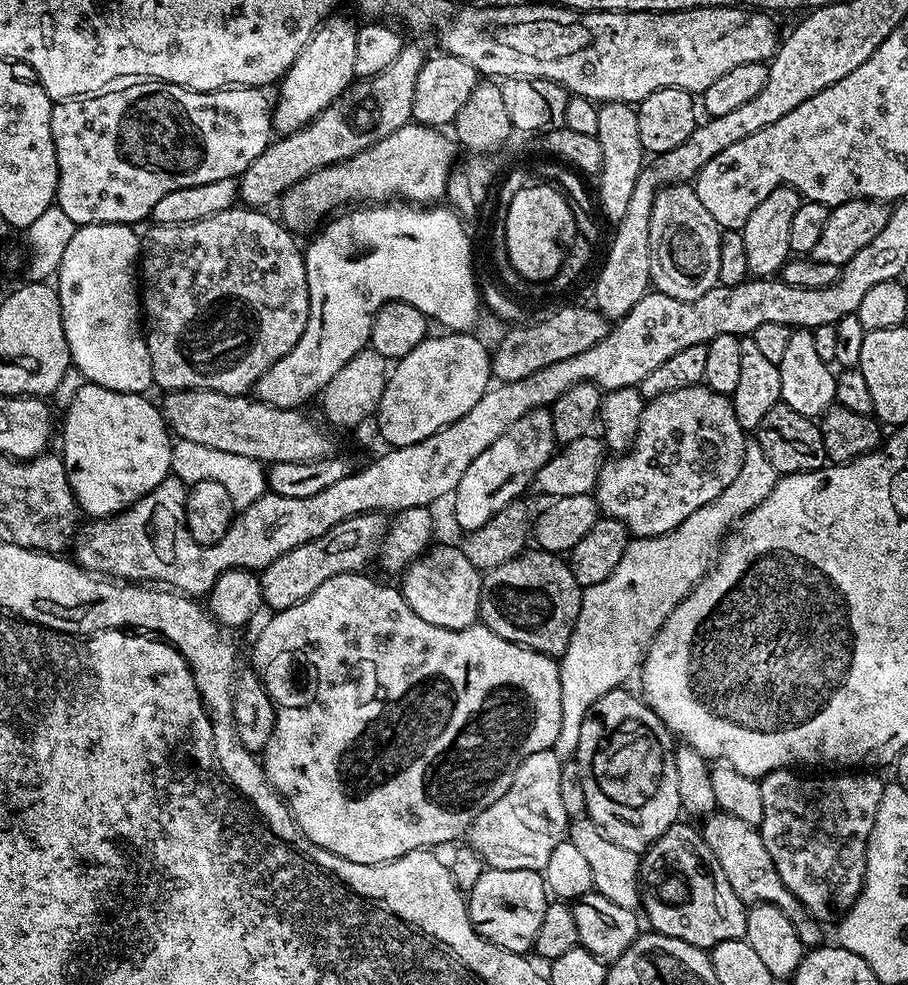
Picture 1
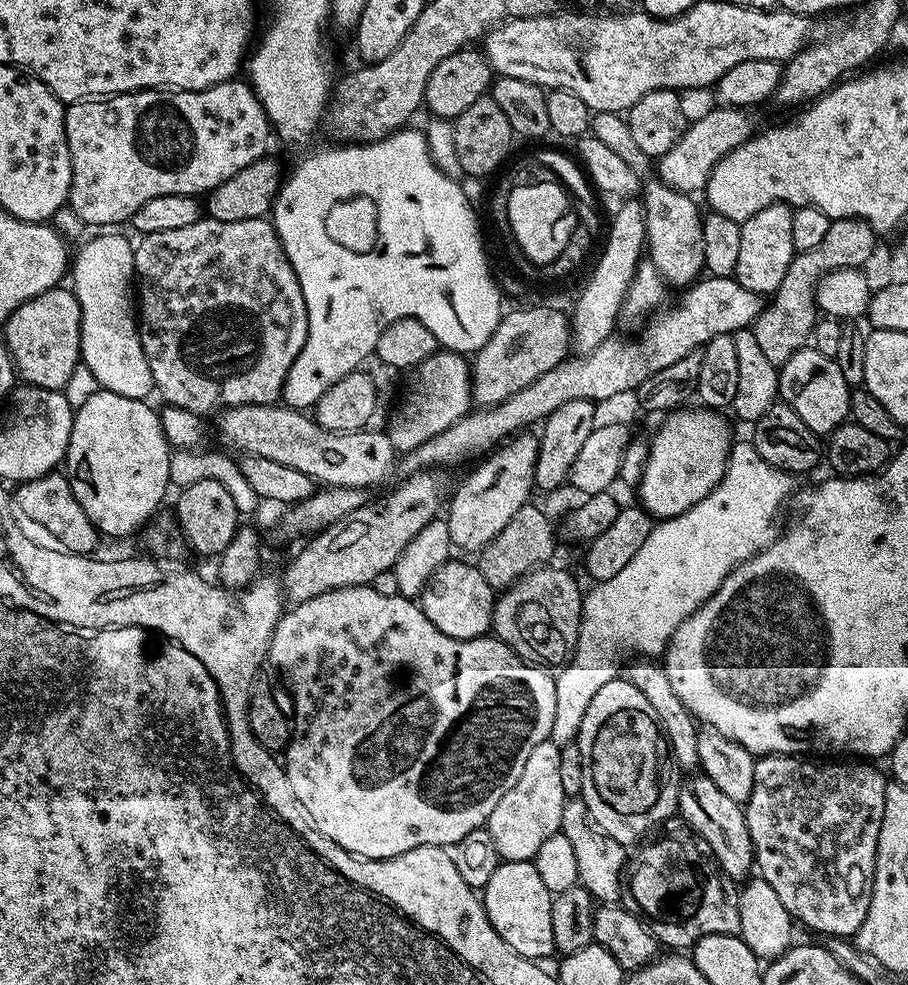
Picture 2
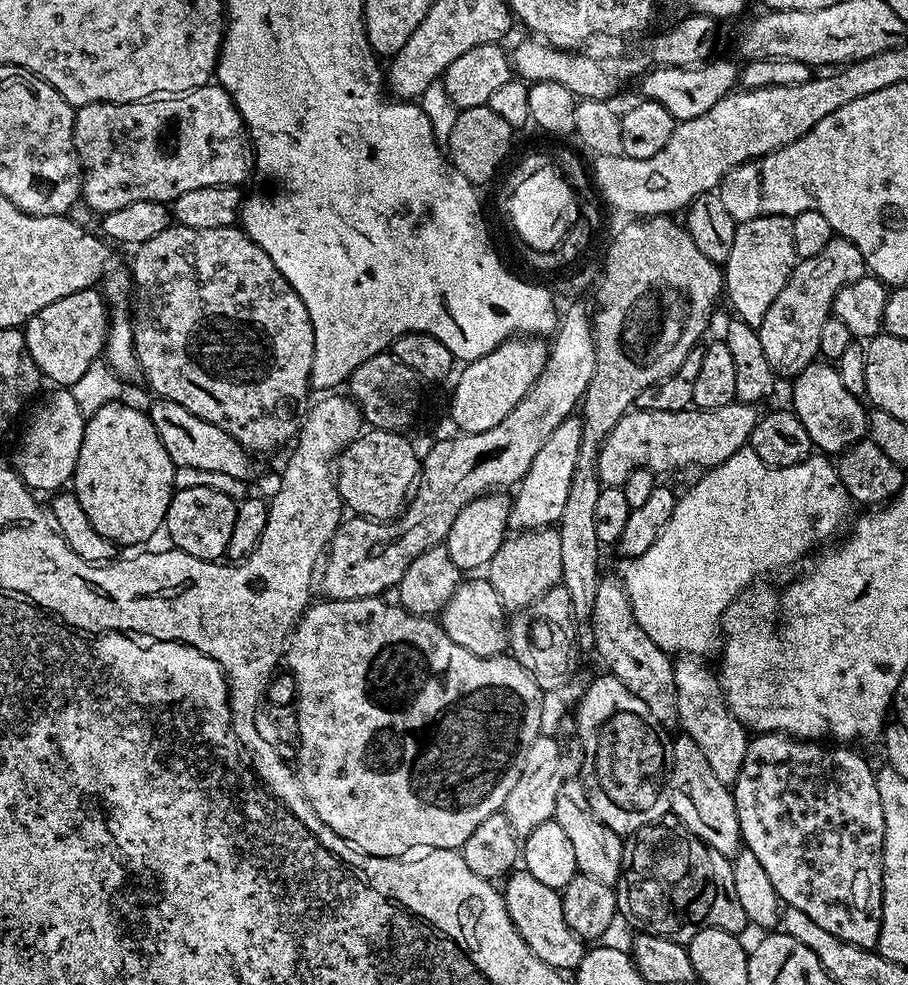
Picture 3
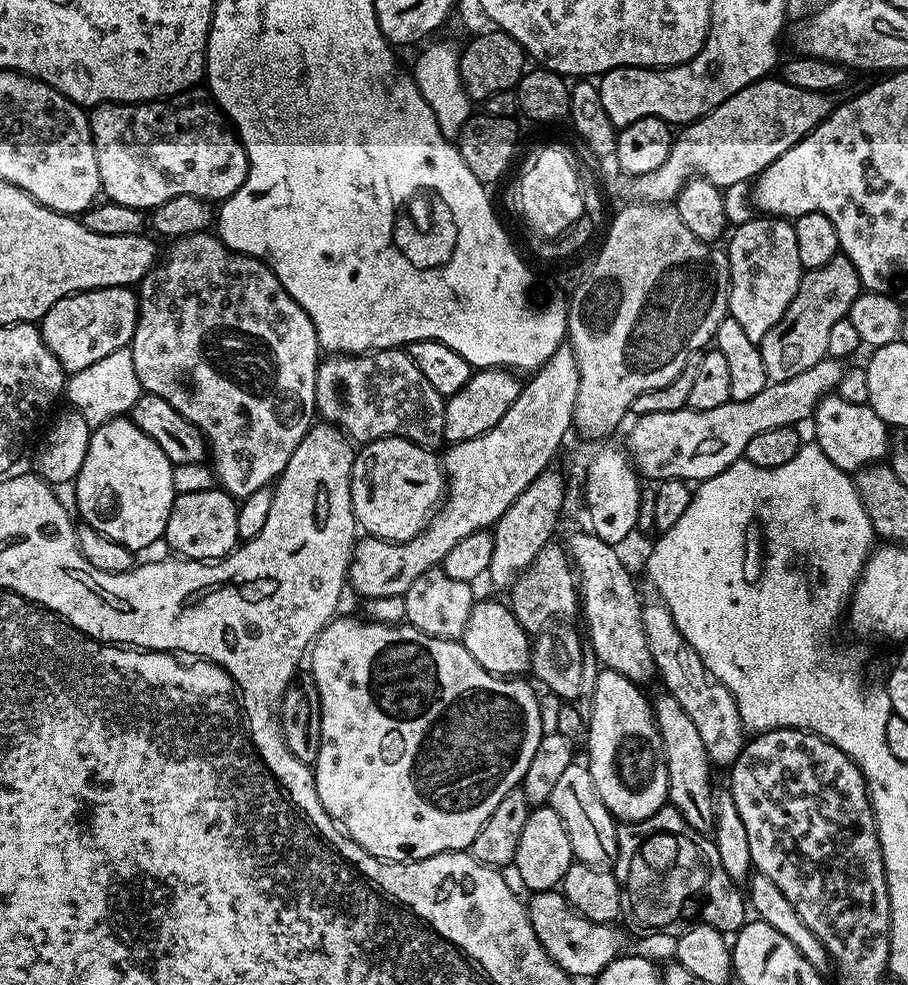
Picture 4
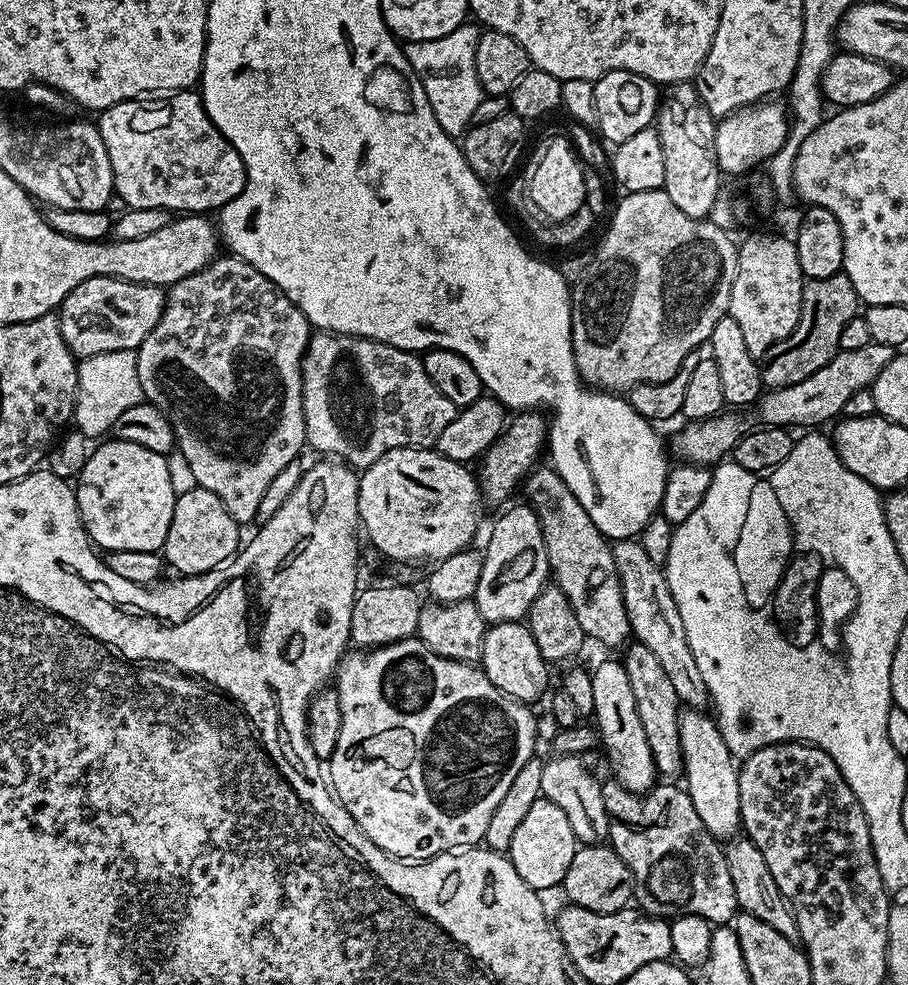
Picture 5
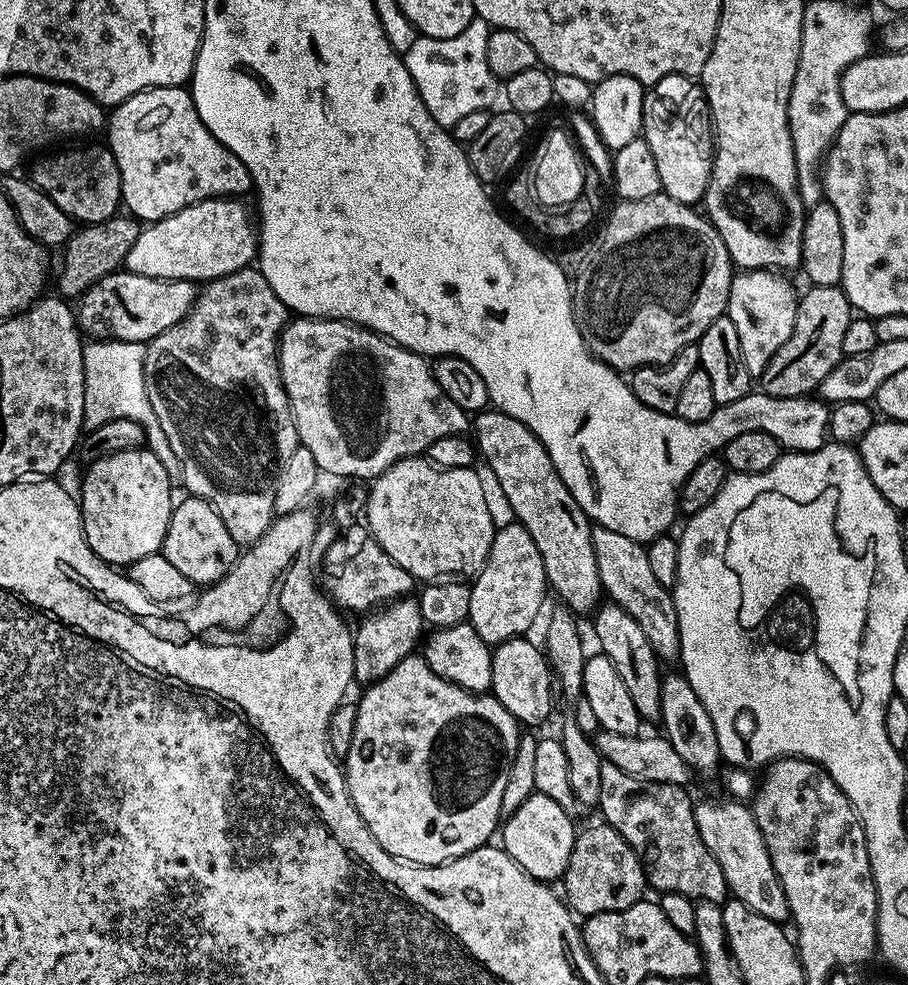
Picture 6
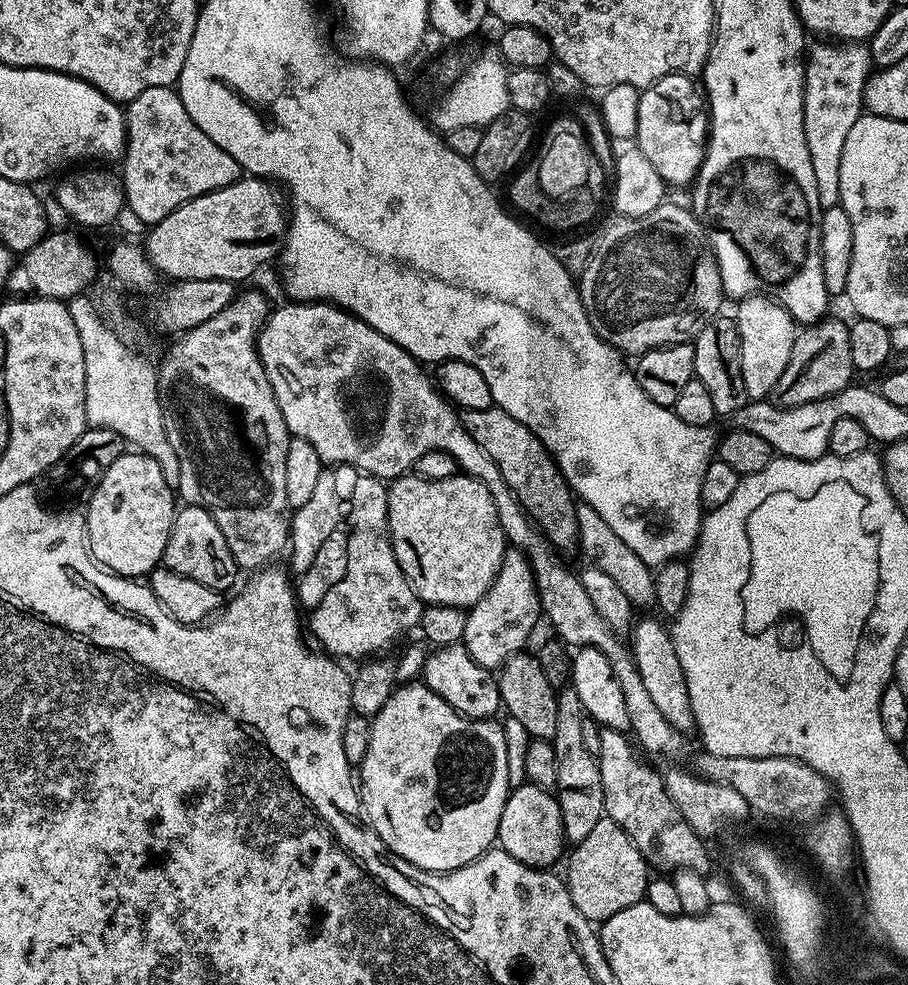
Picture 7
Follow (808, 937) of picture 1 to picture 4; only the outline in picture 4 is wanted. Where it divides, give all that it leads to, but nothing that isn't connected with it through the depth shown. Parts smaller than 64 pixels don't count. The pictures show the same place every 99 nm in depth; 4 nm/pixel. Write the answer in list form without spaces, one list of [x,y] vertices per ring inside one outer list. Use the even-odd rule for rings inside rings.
[[[660,690],[656,700],[651,701],[652,717],[656,719],[656,729],[660,735],[660,745],[664,747],[664,761],[668,771],[668,800],[680,811],[687,827],[693,833],[711,833],[716,826],[716,796],[712,792],[712,772],[706,754],[706,746],[702,746],[702,737],[694,727],[690,714],[682,710],[678,698],[666,690]]]

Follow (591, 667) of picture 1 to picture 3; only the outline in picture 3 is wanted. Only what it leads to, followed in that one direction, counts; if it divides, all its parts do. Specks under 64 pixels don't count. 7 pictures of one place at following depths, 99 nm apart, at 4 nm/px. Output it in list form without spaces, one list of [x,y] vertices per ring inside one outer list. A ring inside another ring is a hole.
[[[745,446],[739,448],[734,454],[730,454],[730,458],[726,458],[726,462],[722,462],[716,468],[707,469],[701,476],[704,477],[685,496],[681,495],[677,499],[674,514],[670,518],[670,522],[666,522],[662,534],[658,534],[654,546],[650,546],[650,550],[646,550],[646,554],[635,557],[629,563],[632,565],[625,570],[624,576],[622,575],[622,583],[630,598],[634,618],[638,618],[642,630],[646,630],[646,634],[650,634],[650,642],[654,642],[662,651],[669,654],[702,654],[700,652],[710,651],[712,639],[715,636],[717,639],[724,611],[732,605],[732,601],[735,600],[739,592],[743,588],[747,588],[757,578],[767,577],[764,576],[767,572],[776,572],[779,568],[784,568],[787,564],[802,559],[815,544],[821,543],[820,545],[823,545],[828,542],[823,542],[823,540],[830,539],[843,526],[844,519],[848,516],[848,504],[850,505],[848,491],[842,486],[835,463],[824,454],[813,454],[808,459],[798,462],[798,466],[771,468],[761,462],[758,454],[754,454],[751,447]]]

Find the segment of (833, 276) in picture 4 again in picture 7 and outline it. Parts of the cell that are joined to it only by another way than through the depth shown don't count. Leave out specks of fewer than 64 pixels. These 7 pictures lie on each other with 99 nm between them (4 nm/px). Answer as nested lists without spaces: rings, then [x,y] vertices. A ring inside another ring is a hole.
[[[831,318],[818,320],[797,331],[794,350],[790,350],[790,362],[786,362],[786,370],[782,370],[782,378],[778,378],[770,400],[779,408],[818,402],[849,387],[853,383],[852,376],[854,369],[850,358],[848,324]]]

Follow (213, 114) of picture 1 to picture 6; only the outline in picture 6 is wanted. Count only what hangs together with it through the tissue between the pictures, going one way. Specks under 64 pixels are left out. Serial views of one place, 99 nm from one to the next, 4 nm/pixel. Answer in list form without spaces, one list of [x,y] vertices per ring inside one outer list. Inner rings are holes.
[[[187,87],[146,88],[126,98],[111,109],[106,120],[107,132],[106,147],[114,154],[114,162],[118,162],[123,207],[141,222],[155,222],[170,214],[178,214],[178,210],[199,204],[202,200],[240,198],[245,195],[243,192],[253,191],[246,166],[242,166],[239,158],[229,148],[222,146],[222,142],[218,142],[210,130],[206,130],[202,118],[198,118],[198,110]]]

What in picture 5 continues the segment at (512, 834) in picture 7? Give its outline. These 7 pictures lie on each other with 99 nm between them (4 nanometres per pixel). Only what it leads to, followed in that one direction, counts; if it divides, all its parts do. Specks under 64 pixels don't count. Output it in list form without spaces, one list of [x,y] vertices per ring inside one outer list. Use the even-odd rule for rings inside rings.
[[[541,798],[534,802],[534,806],[530,806],[526,819],[518,825],[514,842],[510,842],[506,855],[512,861],[514,870],[518,870],[522,882],[531,888],[545,890],[555,884],[556,887],[563,885],[566,870],[570,870],[570,858],[574,858],[577,847],[578,841],[574,830],[570,830],[566,813],[554,806],[554,802]]]

